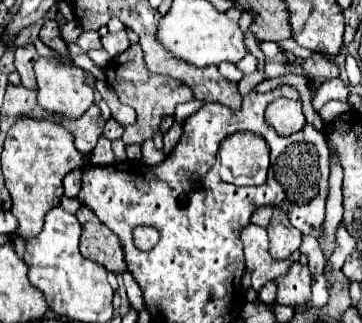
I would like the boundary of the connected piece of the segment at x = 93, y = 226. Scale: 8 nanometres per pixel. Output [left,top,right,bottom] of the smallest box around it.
[76,207,124,275]

